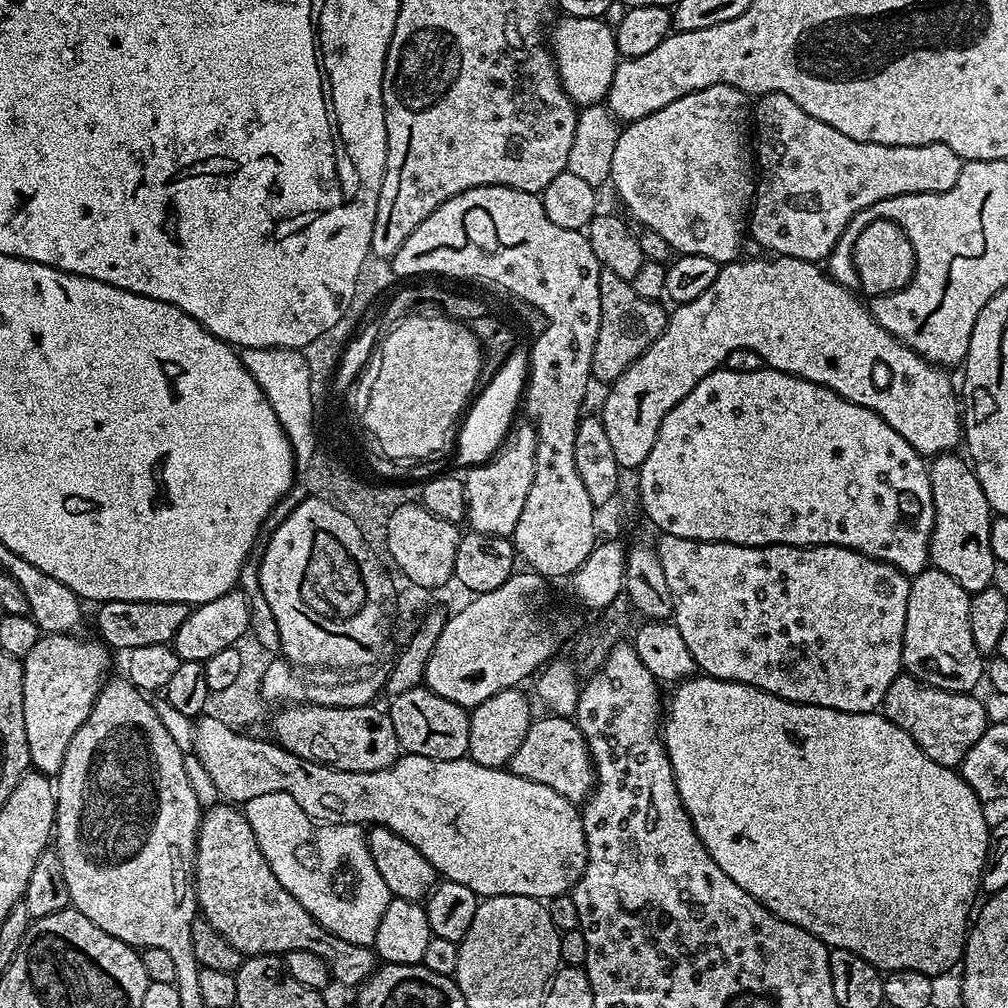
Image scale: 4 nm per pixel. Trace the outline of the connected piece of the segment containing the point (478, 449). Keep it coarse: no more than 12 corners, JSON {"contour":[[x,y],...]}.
{"contour":[[515,345],[475,395],[454,440],[462,468],[487,463],[513,427],[531,349]]}

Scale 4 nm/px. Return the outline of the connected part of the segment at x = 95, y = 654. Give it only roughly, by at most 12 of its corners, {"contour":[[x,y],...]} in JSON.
{"contour":[[99,639],[22,657],[31,767],[55,774],[109,679]]}

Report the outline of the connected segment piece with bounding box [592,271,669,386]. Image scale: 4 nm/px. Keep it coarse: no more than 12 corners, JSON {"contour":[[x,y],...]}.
{"contour":[[601,271],[592,376],[608,386],[666,330],[663,303]]}

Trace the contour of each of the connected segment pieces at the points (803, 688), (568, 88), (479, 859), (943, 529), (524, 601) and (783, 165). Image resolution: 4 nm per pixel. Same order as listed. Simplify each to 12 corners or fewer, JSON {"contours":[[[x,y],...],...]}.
{"contours":[[[833,544],[654,547],[703,675],[874,712],[900,569]],[[561,15],[550,47],[564,93],[599,105],[618,63],[613,25]],[[206,715],[225,801],[389,828],[481,898],[569,893],[579,807],[467,758],[347,772]],[[963,455],[928,477],[931,567],[968,593],[993,587],[994,513]],[[540,573],[449,615],[428,689],[471,710],[573,635]],[[755,101],[750,236],[827,261],[858,210],[950,190],[941,144],[846,138]]]}

